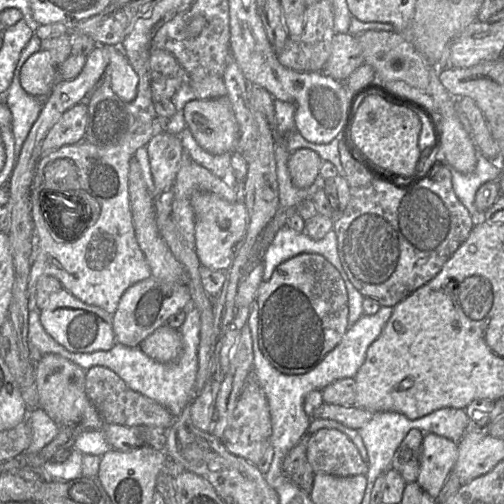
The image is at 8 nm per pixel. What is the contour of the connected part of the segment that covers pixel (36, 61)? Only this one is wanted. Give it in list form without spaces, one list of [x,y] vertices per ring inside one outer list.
[[[47,50],[33,54],[20,72],[22,87],[28,94],[37,98],[47,98],[58,80],[59,65]]]

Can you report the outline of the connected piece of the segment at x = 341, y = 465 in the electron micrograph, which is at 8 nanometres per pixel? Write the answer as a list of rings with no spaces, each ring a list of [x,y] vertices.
[[[320,429],[310,435],[306,456],[315,474],[349,477],[368,472],[355,445],[336,429]]]

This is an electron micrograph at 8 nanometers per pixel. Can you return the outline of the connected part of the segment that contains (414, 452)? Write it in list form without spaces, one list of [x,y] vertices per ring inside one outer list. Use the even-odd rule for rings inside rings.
[[[411,429],[393,455],[390,468],[397,471],[406,484],[416,482],[424,434]]]

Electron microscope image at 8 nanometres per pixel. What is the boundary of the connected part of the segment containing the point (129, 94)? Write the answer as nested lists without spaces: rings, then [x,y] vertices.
[[[103,45],[109,57],[105,75],[110,76],[113,92],[124,102],[134,100],[137,93],[138,76],[122,50],[117,46]]]

